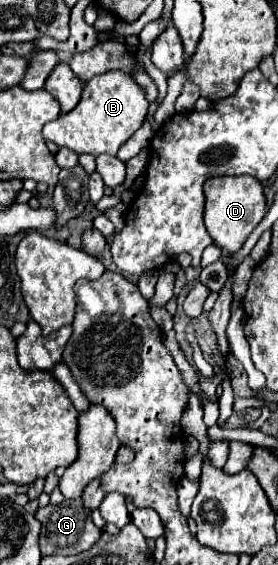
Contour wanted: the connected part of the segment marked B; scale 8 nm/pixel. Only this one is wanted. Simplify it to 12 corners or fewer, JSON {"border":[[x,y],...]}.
{"border":[[108,71],[84,83],[74,111],[44,139],[116,155],[142,127],[146,93]]}

